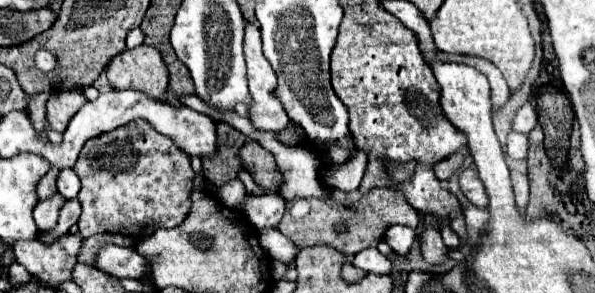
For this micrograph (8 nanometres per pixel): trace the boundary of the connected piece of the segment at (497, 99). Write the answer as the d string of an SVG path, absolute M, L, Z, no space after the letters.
M439 51L437 53L439 59L443 61L457 61L457 63L463 63L463 65L471 65L475 67L477 71L481 71L487 79L489 79L489 85L491 85L491 103L495 109L499 109L507 97L509 97L509 87L505 85L505 79L501 75L501 71L487 59L481 59L481 57L471 57L471 55L455 55L455 53L443 53Z

